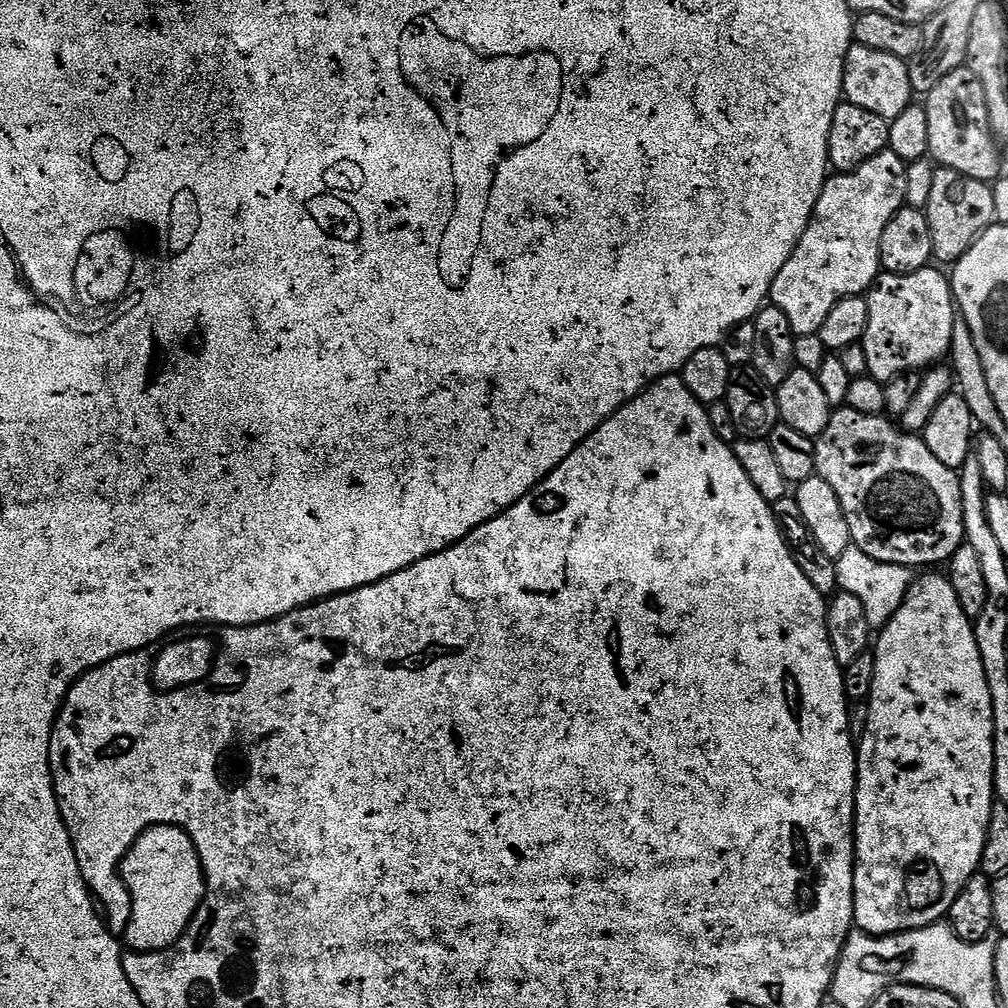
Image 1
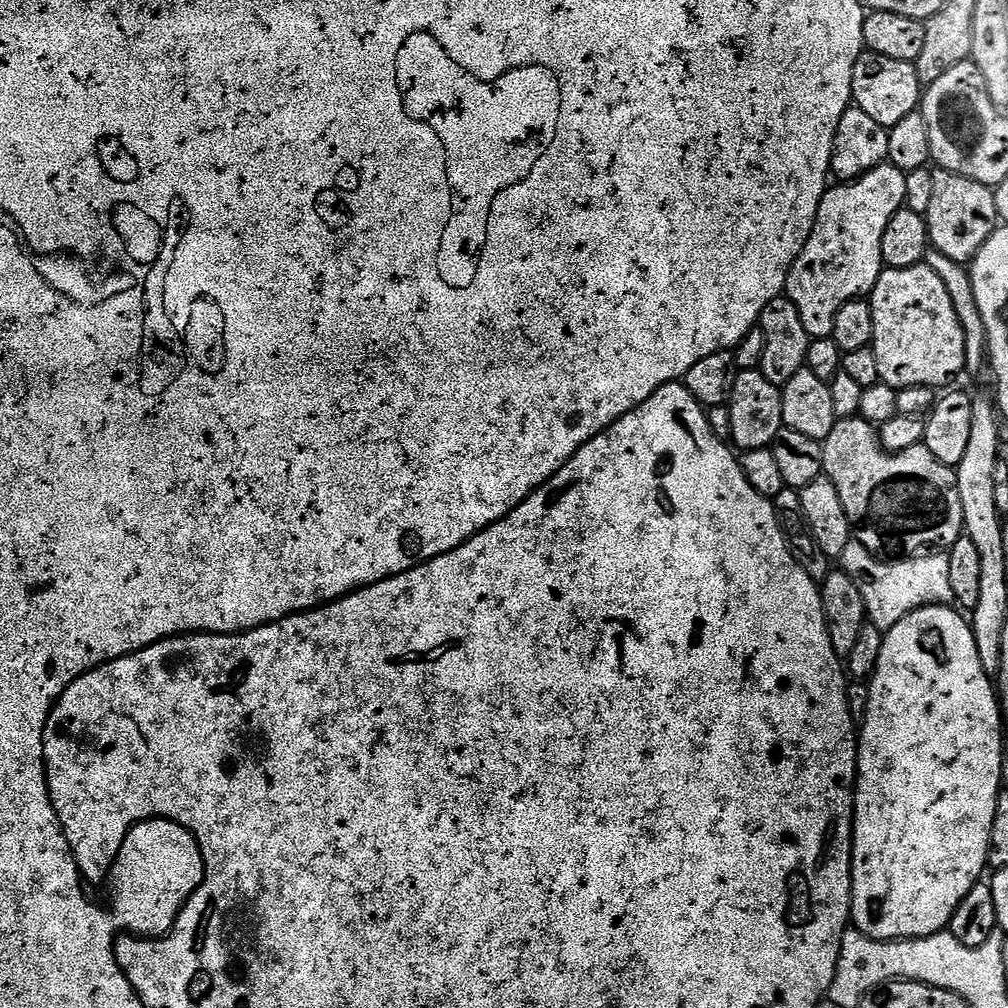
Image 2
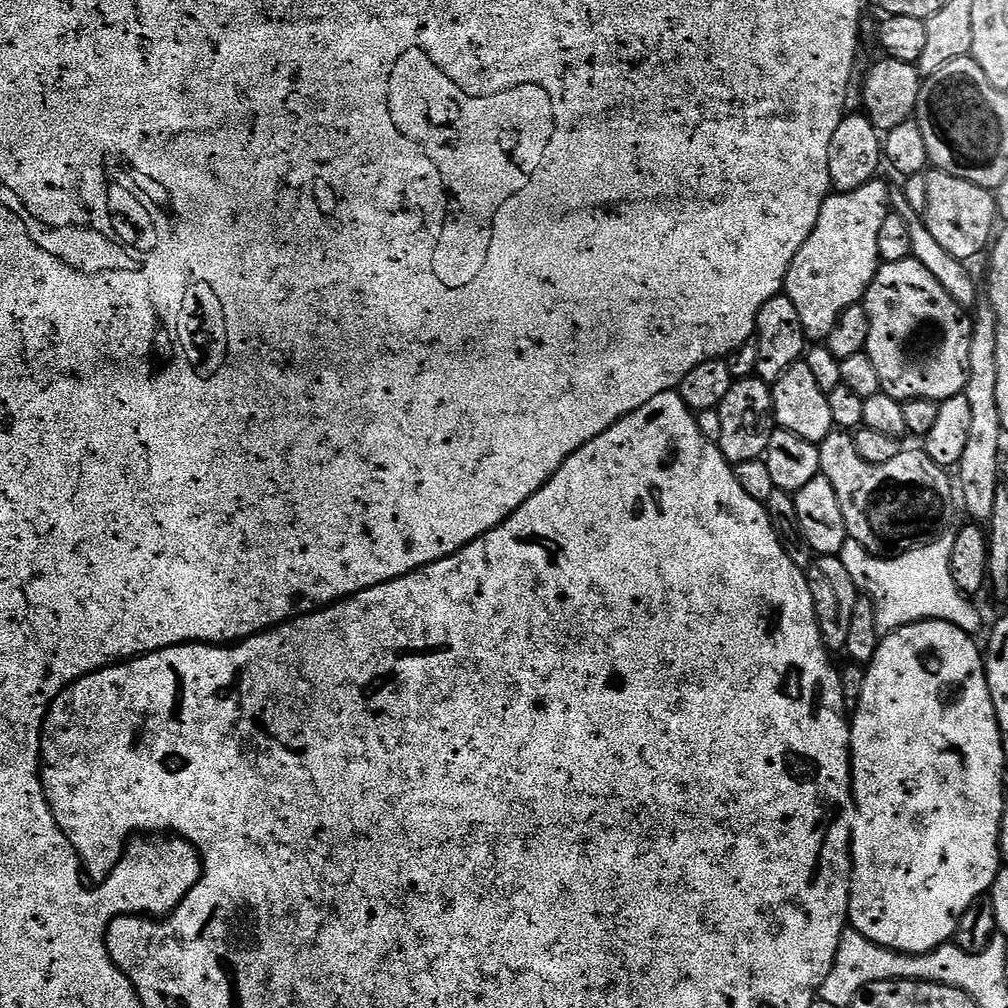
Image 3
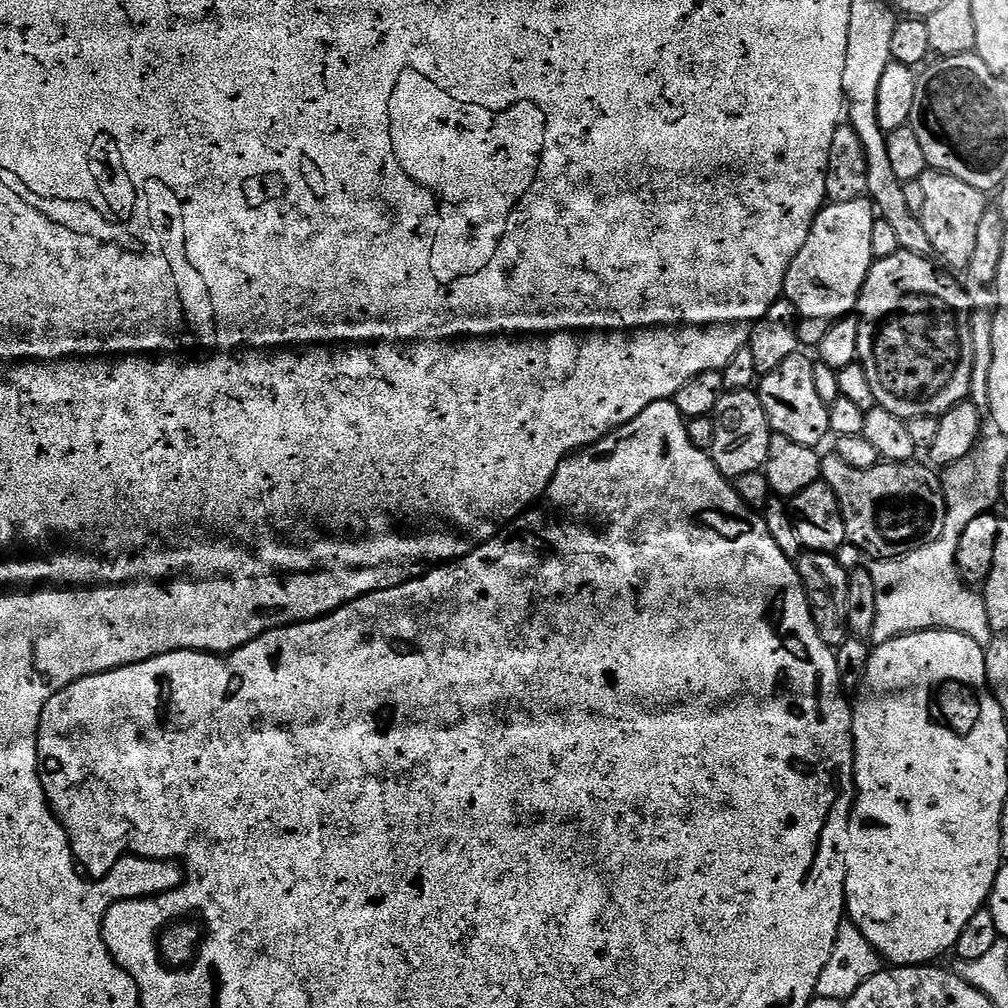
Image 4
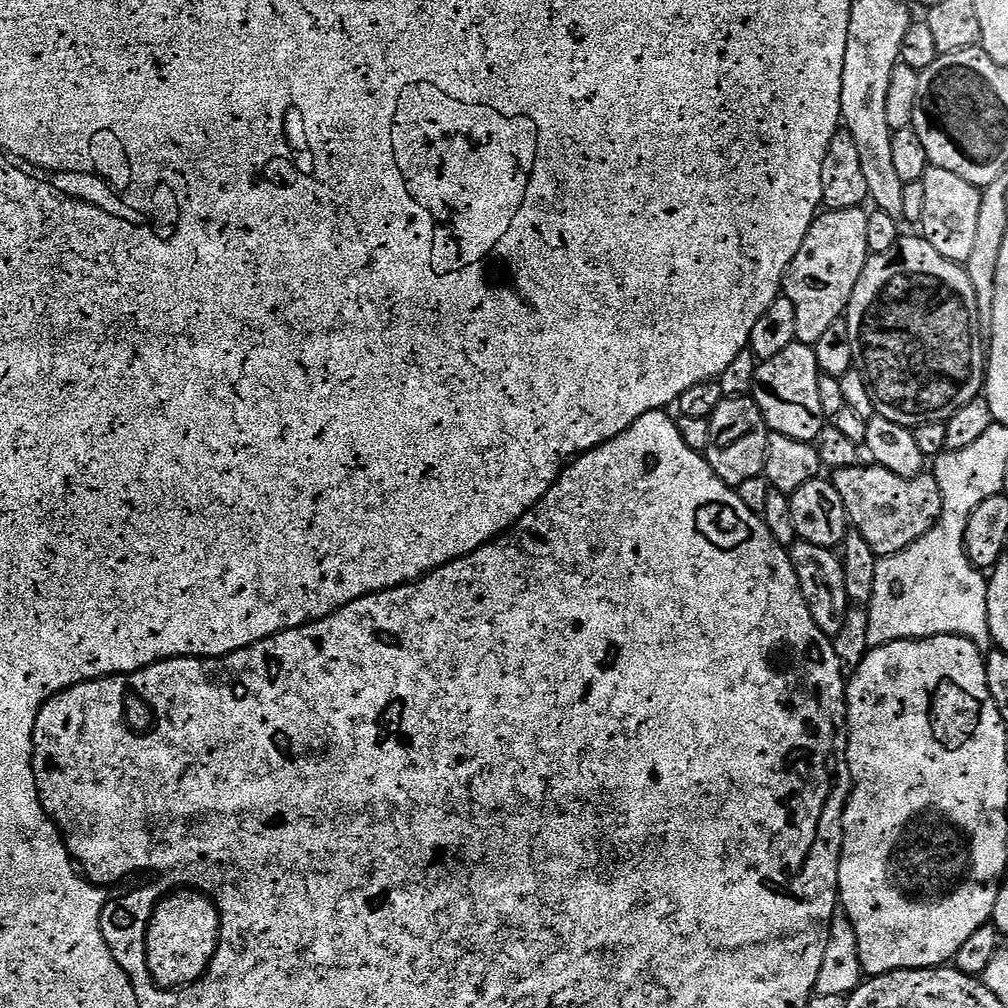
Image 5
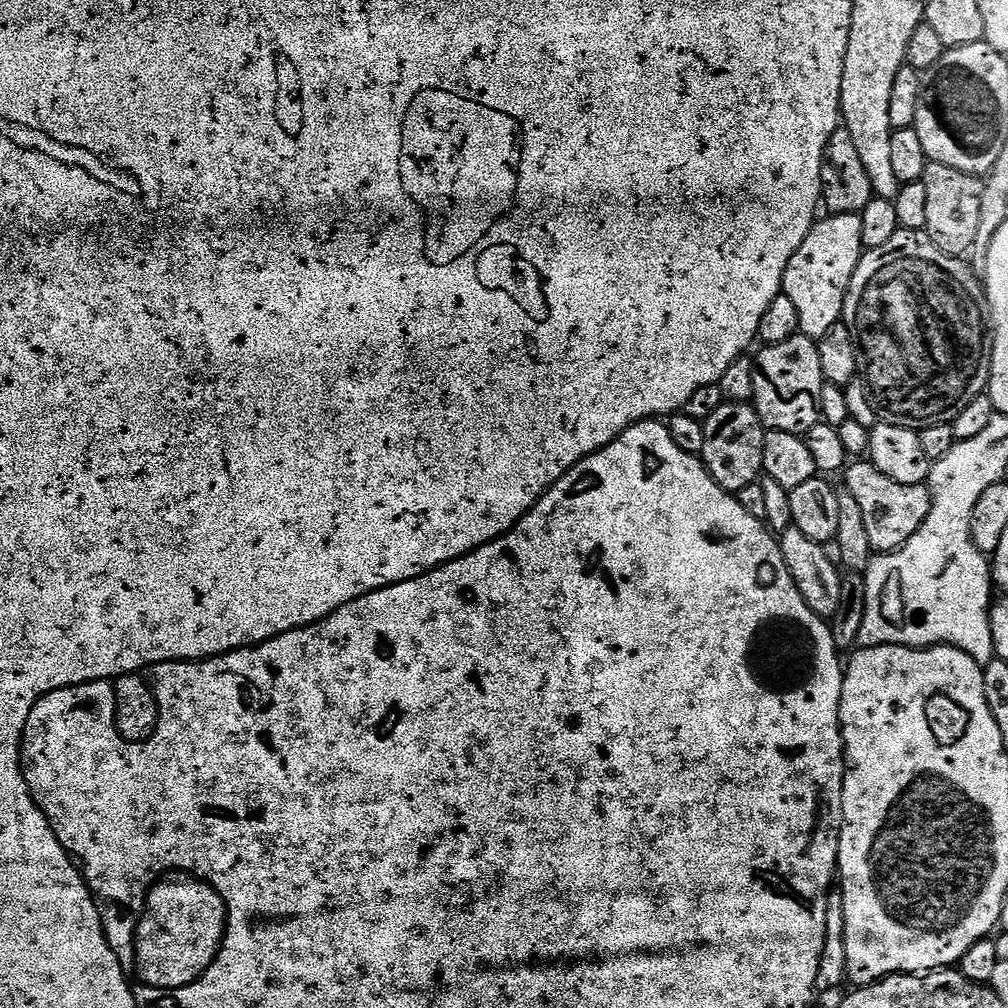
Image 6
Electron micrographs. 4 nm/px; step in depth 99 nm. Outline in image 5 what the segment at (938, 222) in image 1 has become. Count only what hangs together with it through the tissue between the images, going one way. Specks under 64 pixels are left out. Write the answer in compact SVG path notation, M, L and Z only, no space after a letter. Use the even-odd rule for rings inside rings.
M931 166L926 170L923 181L926 203L918 225L919 231L924 240L930 242L938 254L942 254L942 258L950 258L950 262L961 266L967 265L978 231L978 209L984 201L981 189L966 182L966 178L958 178L958 174L950 174L950 170Z

